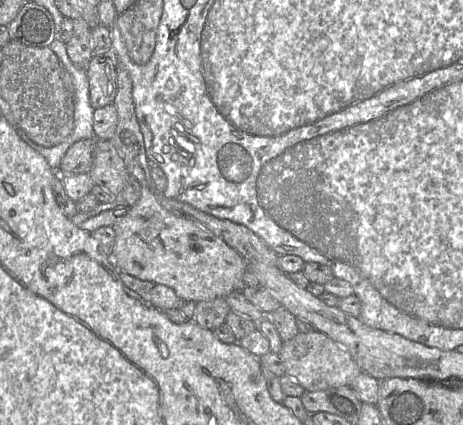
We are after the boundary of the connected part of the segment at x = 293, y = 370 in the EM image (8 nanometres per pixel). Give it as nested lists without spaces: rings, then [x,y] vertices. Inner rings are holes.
[[[316,330],[308,333],[299,332],[283,343],[278,355],[285,366],[286,375],[297,381],[306,391],[351,386],[352,381],[362,372],[345,348]]]

